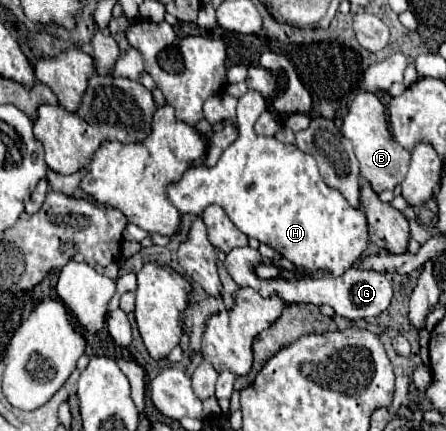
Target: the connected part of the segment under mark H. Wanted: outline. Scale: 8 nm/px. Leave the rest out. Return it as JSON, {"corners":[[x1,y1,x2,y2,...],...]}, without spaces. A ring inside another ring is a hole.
{"corners":[[249,89,237,105,235,121,239,125,239,137,235,143,227,147,217,165,189,167,177,183,169,183,167,199,179,213,191,215,201,215,213,203,221,205,247,237,255,237,259,243,273,247,297,269,327,271,333,277,343,275,367,249,369,227,365,213,361,207,351,207,337,189,321,179,313,155,253,131,257,117,265,109,265,97]]}

